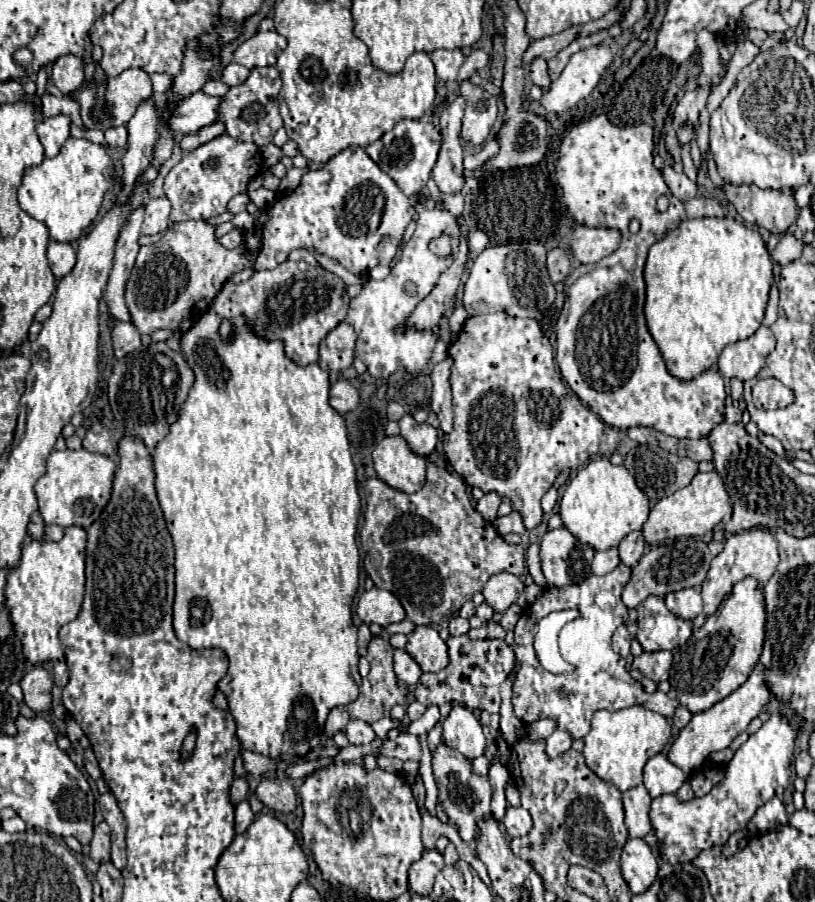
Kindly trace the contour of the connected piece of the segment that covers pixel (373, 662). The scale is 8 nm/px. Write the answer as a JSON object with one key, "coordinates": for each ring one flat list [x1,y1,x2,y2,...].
{"coordinates":[[374,636,374,638,370,640,370,644,368,644,368,654,366,654,366,658,368,658,368,662,370,662,370,674,362,680,362,684,360,684,360,696,358,696,354,702,344,704,344,706,336,706,336,708,330,710,328,720,326,720,326,724,324,724,324,734,326,734,328,738,332,738,336,732,344,730,344,726,346,726,350,720,354,720,354,718,360,718,360,720,372,724,372,722,380,720,382,716,390,716,390,708,392,708,394,704,406,704,404,700,406,700,408,690,398,684,398,678,396,678,394,668,392,668,392,666,394,666,392,654,394,654,392,646,390,646,386,640,382,640,380,636]]}

